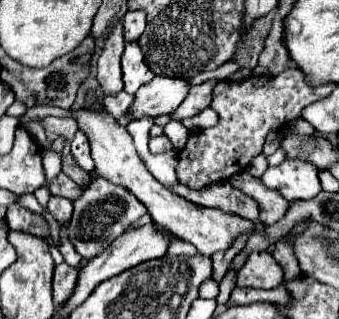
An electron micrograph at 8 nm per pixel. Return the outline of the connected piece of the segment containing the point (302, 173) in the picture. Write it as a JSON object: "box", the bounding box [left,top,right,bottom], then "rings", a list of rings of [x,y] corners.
{"box":[261,160,321,202],"rings":[[[285,160],[279,166],[267,168],[261,176],[263,184],[277,190],[287,202],[311,200],[321,192],[319,170],[303,160]]]}

